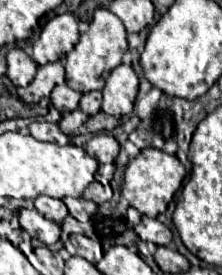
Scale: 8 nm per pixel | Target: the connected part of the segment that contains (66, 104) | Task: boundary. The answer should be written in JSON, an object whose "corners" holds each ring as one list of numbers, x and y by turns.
{"corners":[[56,85,56,87,52,89,52,95,50,95,52,105,54,105,58,111,62,111,62,113,64,113,64,111,74,111,74,109,78,109,80,97,82,97,82,93,70,89,68,85]]}

